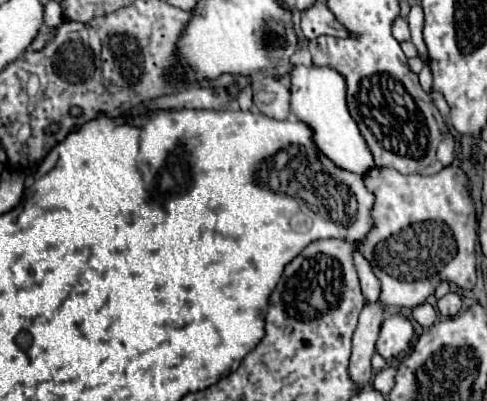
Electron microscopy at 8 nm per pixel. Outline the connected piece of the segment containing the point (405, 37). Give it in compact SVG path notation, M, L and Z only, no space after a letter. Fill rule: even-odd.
M397 17L395 25L393 25L393 35L397 41L409 41L409 27L401 17Z

